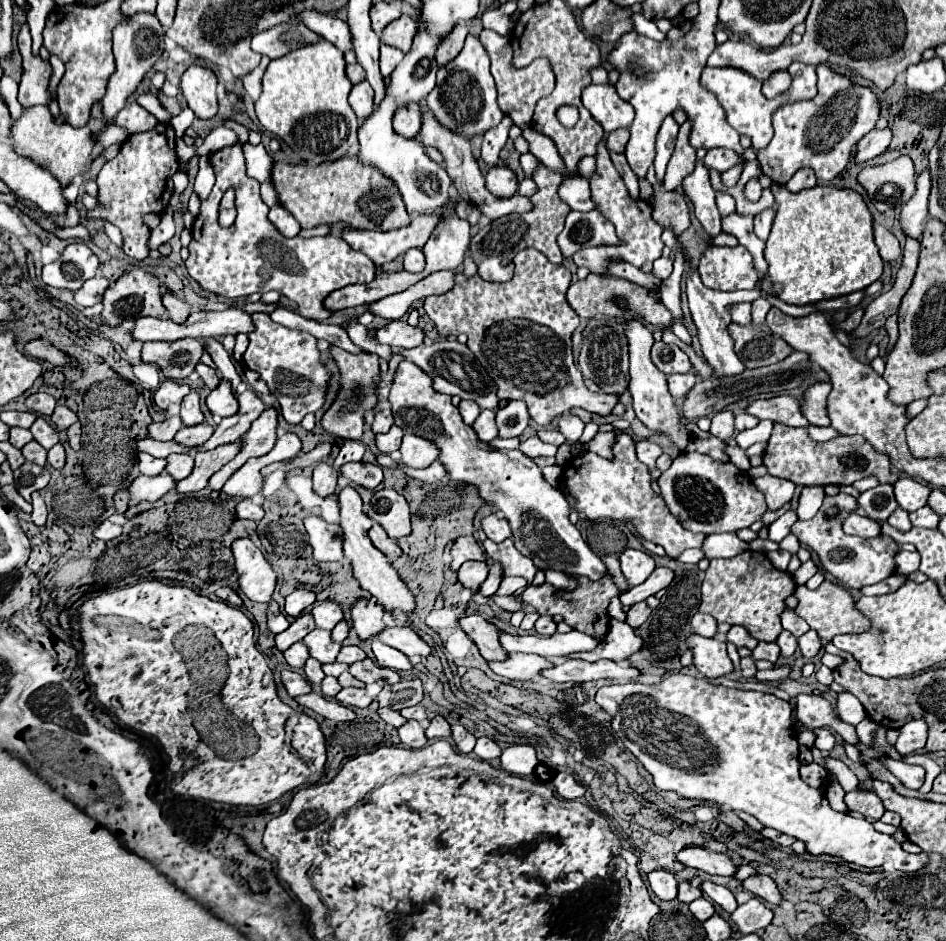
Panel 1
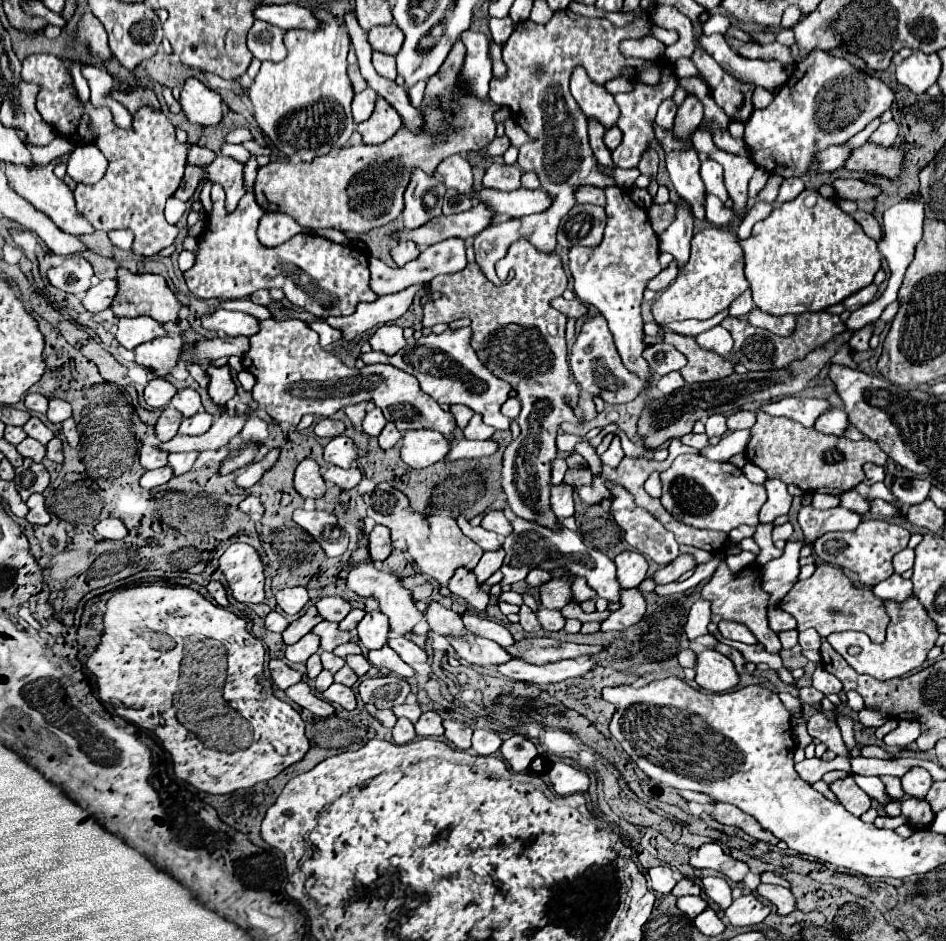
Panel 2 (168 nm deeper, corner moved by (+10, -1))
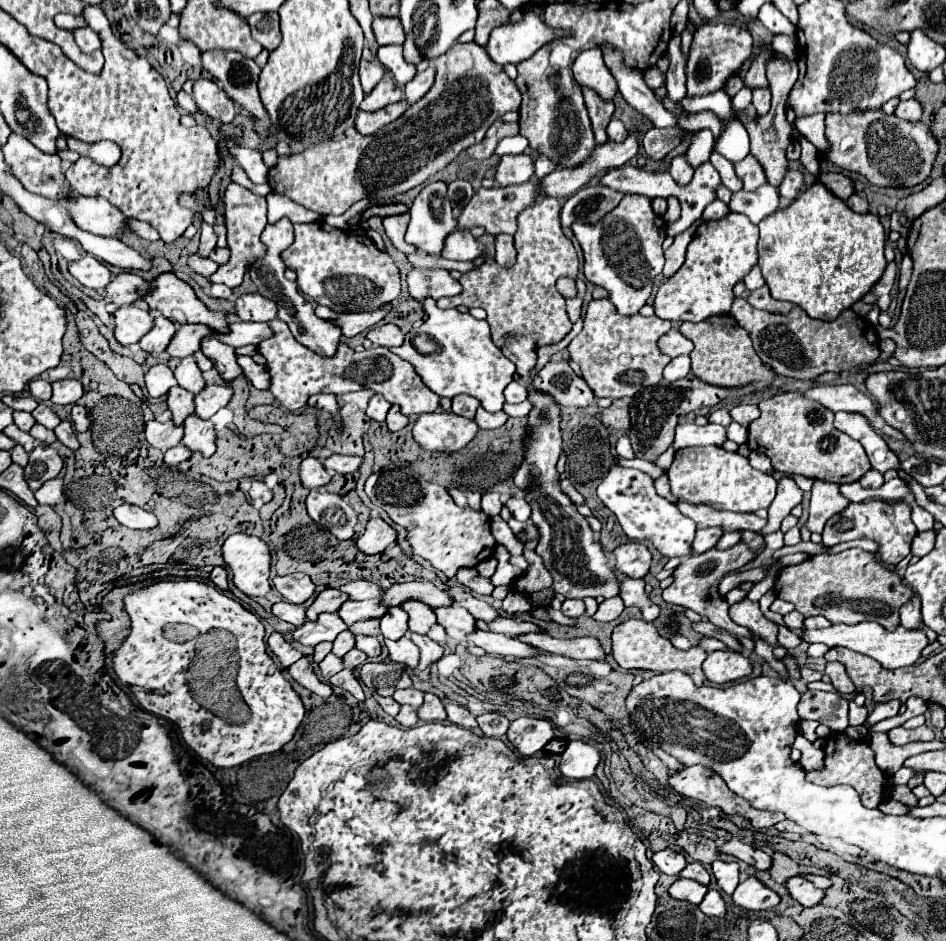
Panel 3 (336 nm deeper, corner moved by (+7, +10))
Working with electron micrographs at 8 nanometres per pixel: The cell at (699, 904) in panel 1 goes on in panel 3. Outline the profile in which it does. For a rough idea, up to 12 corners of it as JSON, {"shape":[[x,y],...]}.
{"shape":[[679,878],[669,894],[677,900],[701,904],[707,886]]}

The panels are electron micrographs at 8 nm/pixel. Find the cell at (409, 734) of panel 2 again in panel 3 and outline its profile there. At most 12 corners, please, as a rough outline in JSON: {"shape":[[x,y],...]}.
{"shape":[[401,706],[395,716],[401,726],[411,728],[419,722],[411,706]]}

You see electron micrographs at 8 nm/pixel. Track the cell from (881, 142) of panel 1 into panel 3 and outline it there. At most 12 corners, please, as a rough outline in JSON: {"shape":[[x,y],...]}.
{"shape":[[917,100],[899,102],[895,116],[917,122],[921,106]]}

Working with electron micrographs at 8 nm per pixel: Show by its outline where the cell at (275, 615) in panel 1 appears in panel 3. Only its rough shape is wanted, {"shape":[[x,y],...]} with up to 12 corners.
{"shape":[[277,602],[271,612],[277,618],[301,626],[305,606]]}

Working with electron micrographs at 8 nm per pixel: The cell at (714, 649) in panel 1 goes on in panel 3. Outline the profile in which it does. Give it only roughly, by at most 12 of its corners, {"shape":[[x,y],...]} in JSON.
{"shape":[[733,650],[703,662],[705,678],[725,684],[751,674],[751,662]]}

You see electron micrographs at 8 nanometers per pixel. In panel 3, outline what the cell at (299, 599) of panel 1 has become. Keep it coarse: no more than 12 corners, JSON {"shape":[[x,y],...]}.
{"shape":[[307,574],[275,576],[279,594],[305,604],[315,584]]}

